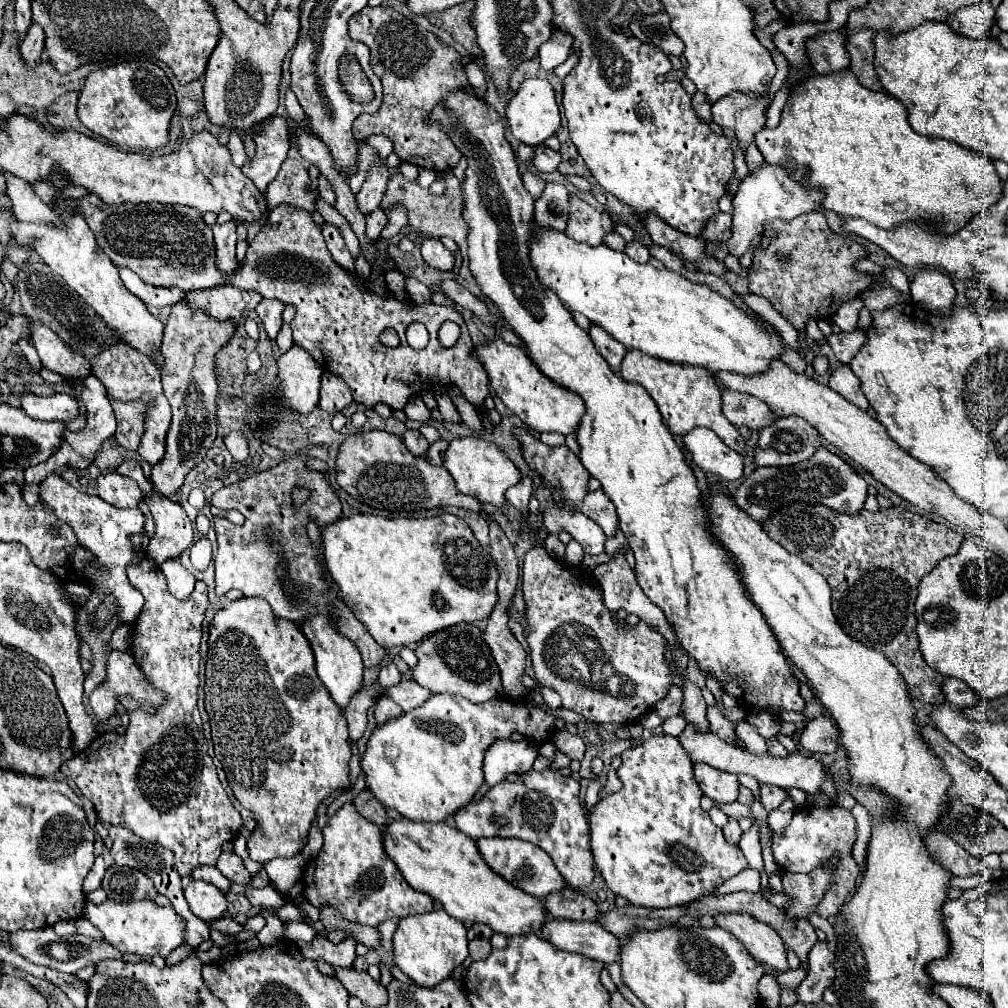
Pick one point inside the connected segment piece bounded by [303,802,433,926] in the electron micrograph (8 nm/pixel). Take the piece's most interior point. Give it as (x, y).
(352, 873)

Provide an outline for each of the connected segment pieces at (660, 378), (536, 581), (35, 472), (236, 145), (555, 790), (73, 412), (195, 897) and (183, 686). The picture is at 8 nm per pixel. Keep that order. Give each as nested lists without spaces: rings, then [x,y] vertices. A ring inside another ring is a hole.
[[[629,350],[621,364],[621,378],[627,382],[641,384],[649,396],[655,400],[663,422],[669,426],[673,434],[687,434],[693,428],[709,428],[713,430],[731,450],[743,452],[745,440],[737,432],[737,428],[723,416],[721,412],[721,392],[713,378],[707,378],[703,370],[687,370],[687,366],[667,366],[667,362],[655,362],[655,358],[647,358],[647,354],[639,350]]]
[[[533,546],[523,560],[521,586],[527,622],[523,634],[531,648],[535,680],[541,686],[553,688],[563,698],[563,708],[573,710],[595,724],[631,724],[649,712],[675,684],[673,664],[665,658],[667,642],[663,634],[651,630],[645,622],[639,622],[629,632],[619,632],[603,602],[595,576],[587,568],[577,566],[573,572],[573,566],[565,560],[549,556],[541,546]]]
[[[89,375],[83,379],[67,378],[67,384],[71,386],[71,394],[75,398],[81,400],[81,404],[85,406],[87,410],[87,426],[81,430],[81,432],[63,432],[63,440],[61,440],[61,446],[57,448],[57,452],[53,456],[49,456],[45,462],[37,464],[37,466],[31,466],[25,470],[25,480],[27,482],[43,482],[47,476],[51,474],[57,474],[61,472],[63,468],[71,468],[71,470],[77,470],[77,472],[83,472],[87,470],[93,460],[95,460],[95,454],[101,450],[101,444],[105,440],[109,440],[115,432],[115,414],[113,414],[113,408],[111,402],[107,400],[104,392],[104,386],[93,375]],[[84,381],[84,382],[75,382]]]
[[[235,128],[229,130],[229,150],[231,150],[233,160],[235,160],[237,166],[243,166],[243,164],[247,162],[245,144],[243,144],[243,140],[241,140],[241,136],[239,136],[239,130],[235,130]]]
[[[529,770],[517,782],[503,780],[497,786],[489,788],[489,792],[481,800],[473,800],[461,810],[457,810],[453,814],[453,822],[461,832],[465,832],[473,840],[503,836],[503,838],[527,840],[539,846],[543,852],[547,852],[553,858],[553,864],[557,866],[565,882],[573,888],[583,890],[593,880],[593,856],[589,850],[589,824],[585,824],[585,812],[579,804],[579,782],[575,782],[571,776],[563,776],[553,770],[543,770],[543,772]]]
[[[23,394],[21,408],[27,416],[37,420],[73,420],[79,414],[79,402],[71,394]]]
[[[203,880],[189,882],[185,890],[185,898],[189,902],[191,912],[205,922],[217,920],[227,912],[225,894],[211,882],[203,882]]]
[[[141,554],[139,560],[139,564],[127,566],[129,582],[145,596],[145,606],[131,626],[131,656],[145,674],[145,680],[165,694],[165,704],[155,706],[155,712],[129,712],[129,728],[125,736],[99,734],[87,746],[87,750],[75,754],[75,758],[61,764],[61,774],[73,780],[81,794],[93,802],[97,818],[103,824],[125,826],[145,842],[165,846],[175,854],[175,868],[179,876],[189,876],[195,866],[215,866],[221,854],[221,846],[225,842],[235,840],[243,826],[241,814],[223,790],[213,760],[207,752],[203,722],[197,710],[199,640],[201,622],[207,610],[207,586],[203,582],[197,582],[193,596],[187,602],[181,602],[169,594],[165,576],[155,564],[155,560],[151,560],[147,554]]]

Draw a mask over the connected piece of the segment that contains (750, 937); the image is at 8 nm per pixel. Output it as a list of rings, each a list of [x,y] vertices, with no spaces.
[[[735,912],[717,914],[715,922],[719,928],[733,934],[751,956],[777,968],[779,972],[789,970],[783,940],[771,926],[759,922],[751,914],[735,914]]]

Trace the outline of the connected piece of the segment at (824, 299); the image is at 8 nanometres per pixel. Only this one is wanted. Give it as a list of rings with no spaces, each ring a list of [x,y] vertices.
[[[809,212],[791,222],[771,222],[767,238],[753,254],[749,268],[749,292],[763,296],[797,330],[815,318],[831,318],[843,302],[853,300],[871,286],[871,274],[853,270],[853,262],[865,258],[865,248],[857,242],[833,234],[819,212]]]

